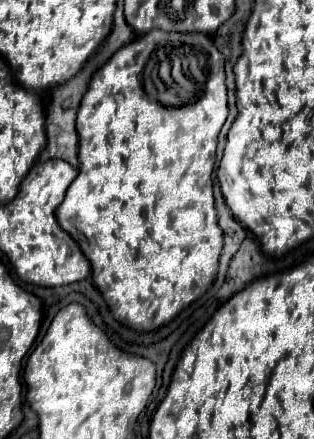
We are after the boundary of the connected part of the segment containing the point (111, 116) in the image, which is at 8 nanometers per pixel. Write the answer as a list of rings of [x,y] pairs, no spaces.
[[[147,32],[139,36],[131,44],[117,50],[111,60],[99,68],[85,92],[79,112],[77,112],[77,134],[79,134],[79,174],[71,182],[65,200],[57,206],[57,222],[59,226],[79,244],[81,252],[91,262],[93,284],[101,292],[115,320],[123,326],[137,332],[151,332],[171,322],[183,308],[187,308],[193,300],[203,296],[213,284],[219,270],[219,256],[223,250],[223,230],[217,224],[217,210],[213,200],[213,164],[217,150],[217,136],[221,126],[227,120],[227,88],[225,88],[225,72],[223,72],[223,56],[213,46],[209,36],[191,34],[183,36],[177,32]]]

